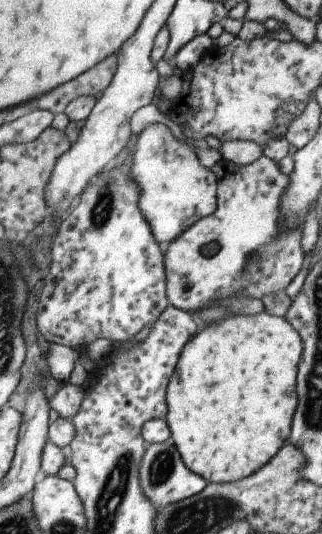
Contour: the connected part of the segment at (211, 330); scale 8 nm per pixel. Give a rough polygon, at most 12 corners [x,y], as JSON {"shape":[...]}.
{"shape":[[264,311],[196,333],[165,420],[207,484],[290,434],[302,339]]}

